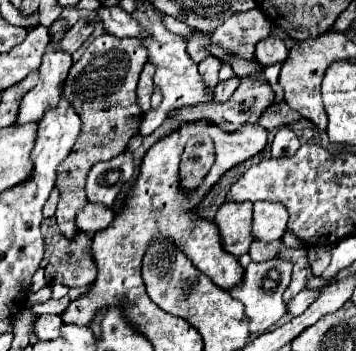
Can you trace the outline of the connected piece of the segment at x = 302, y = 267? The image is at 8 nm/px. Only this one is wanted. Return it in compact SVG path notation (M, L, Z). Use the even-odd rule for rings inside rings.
M282 245L278 257L284 257L284 259L288 259L288 261L294 263L292 281L290 281L288 289L284 291L284 303L288 303L294 295L298 295L298 293L308 285L308 281L310 281L314 275L312 275L312 269L310 269L310 265L308 265L308 259L306 259L304 251L292 251L292 249L288 249L288 247Z

